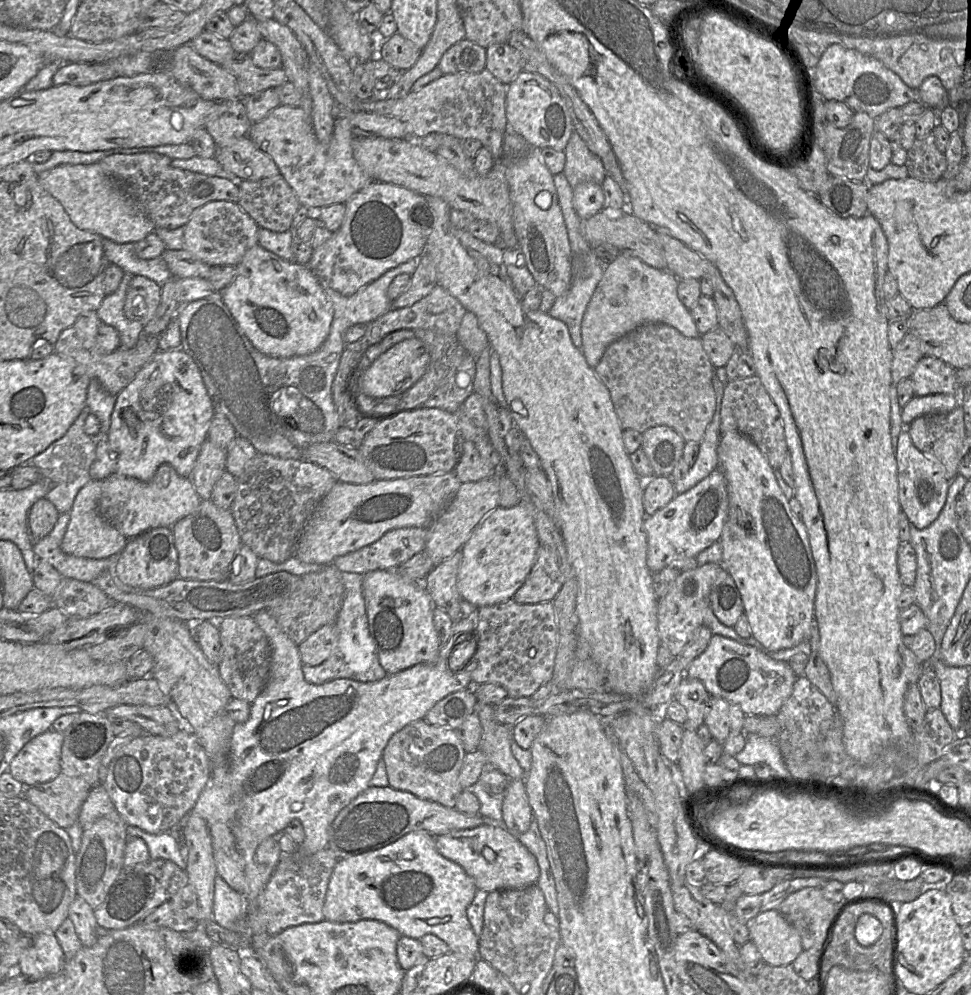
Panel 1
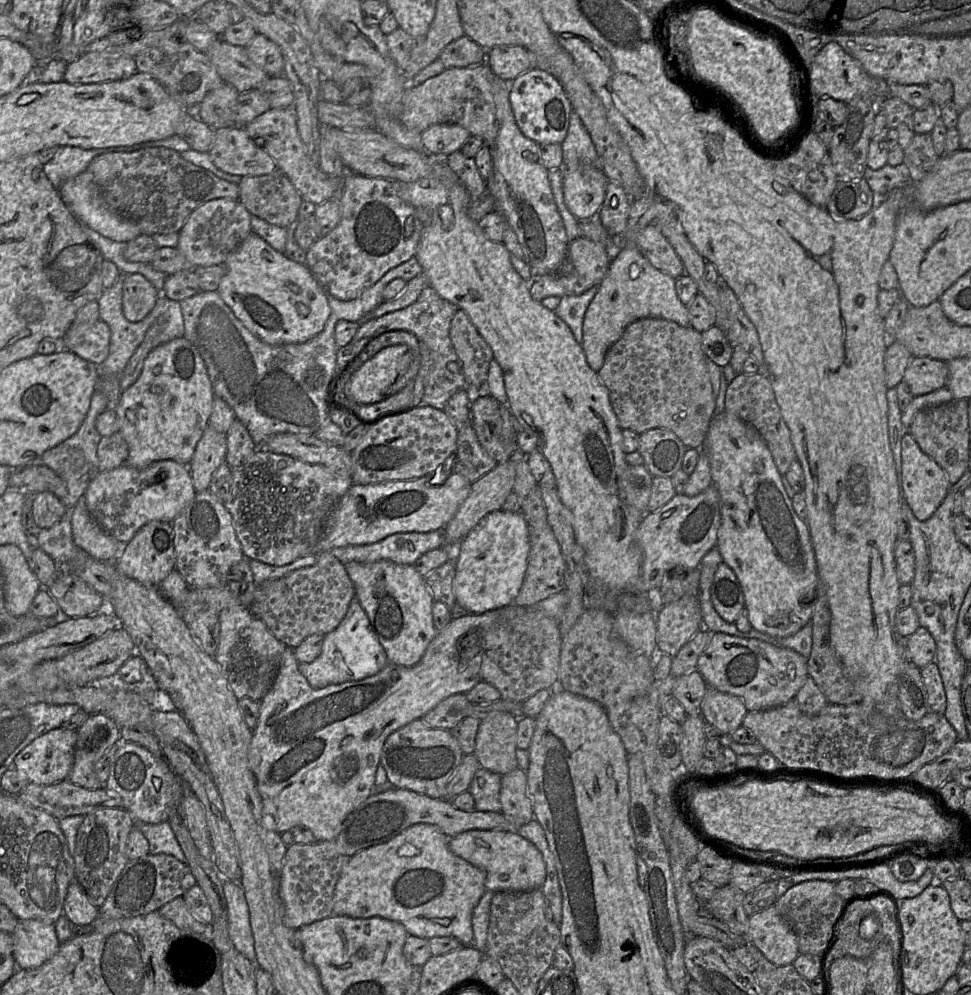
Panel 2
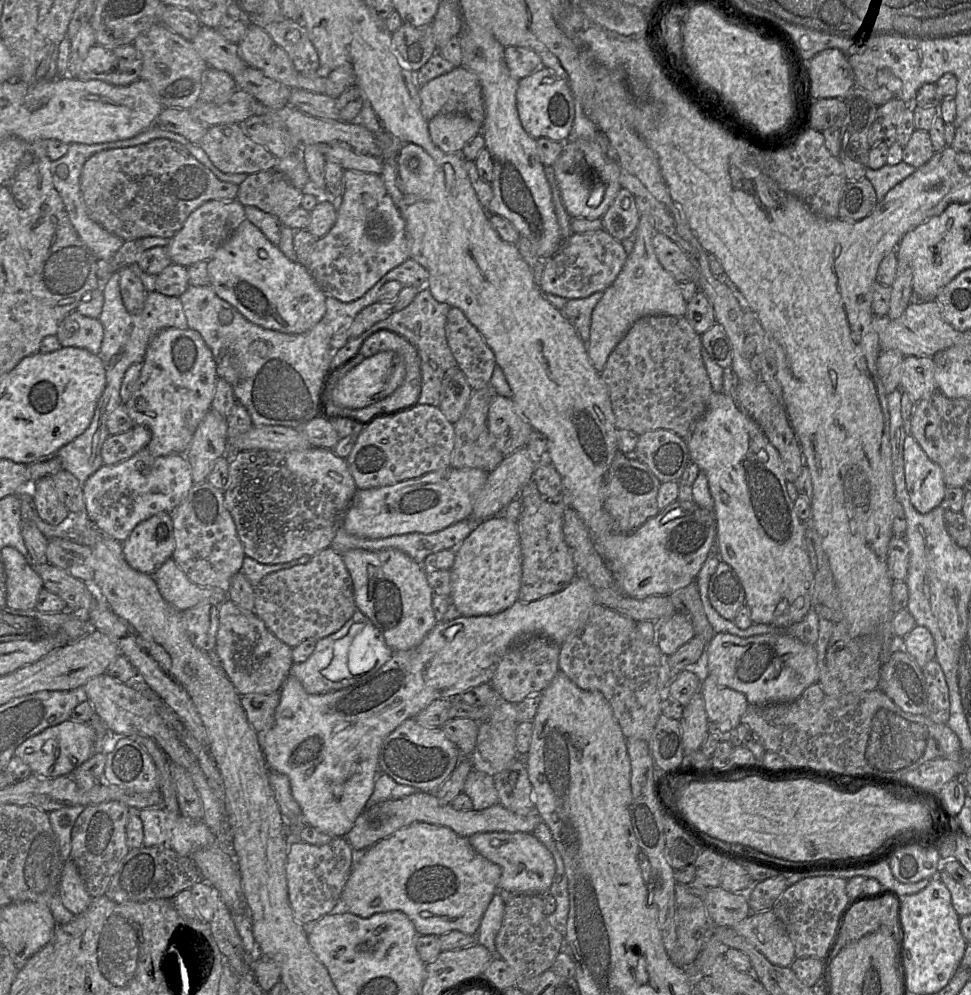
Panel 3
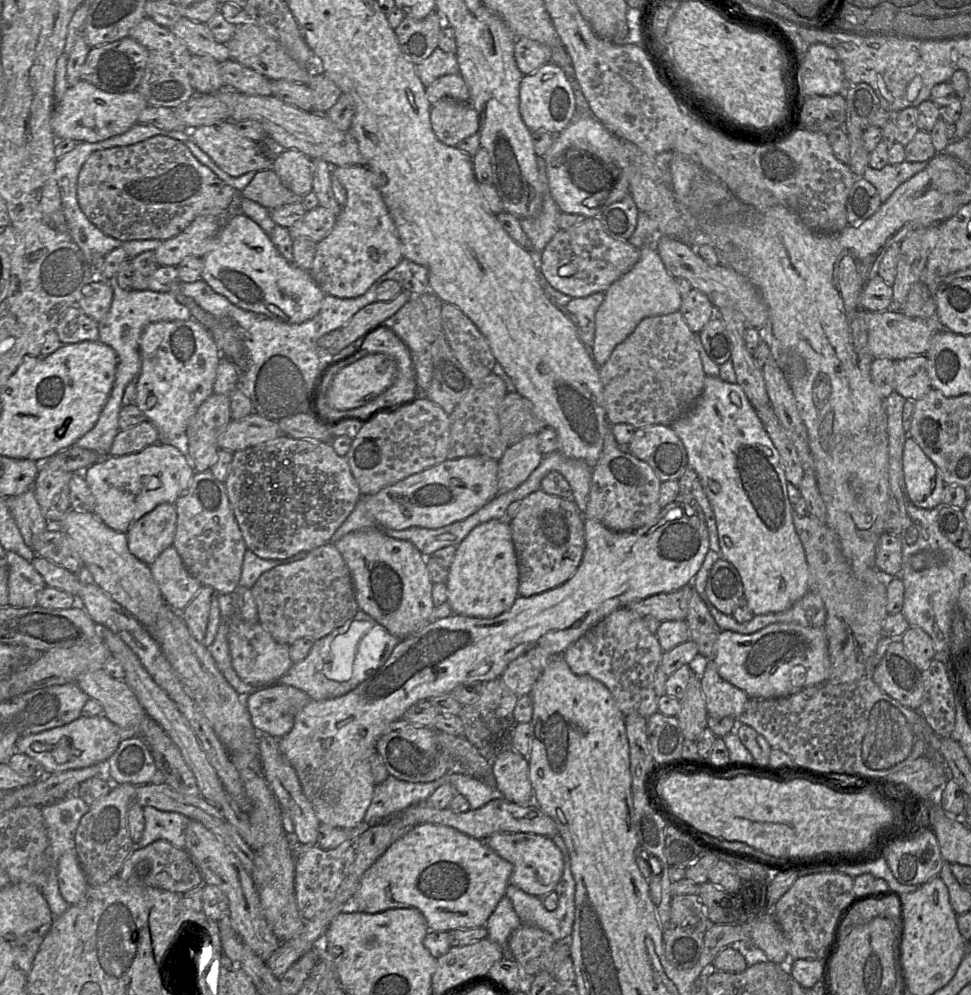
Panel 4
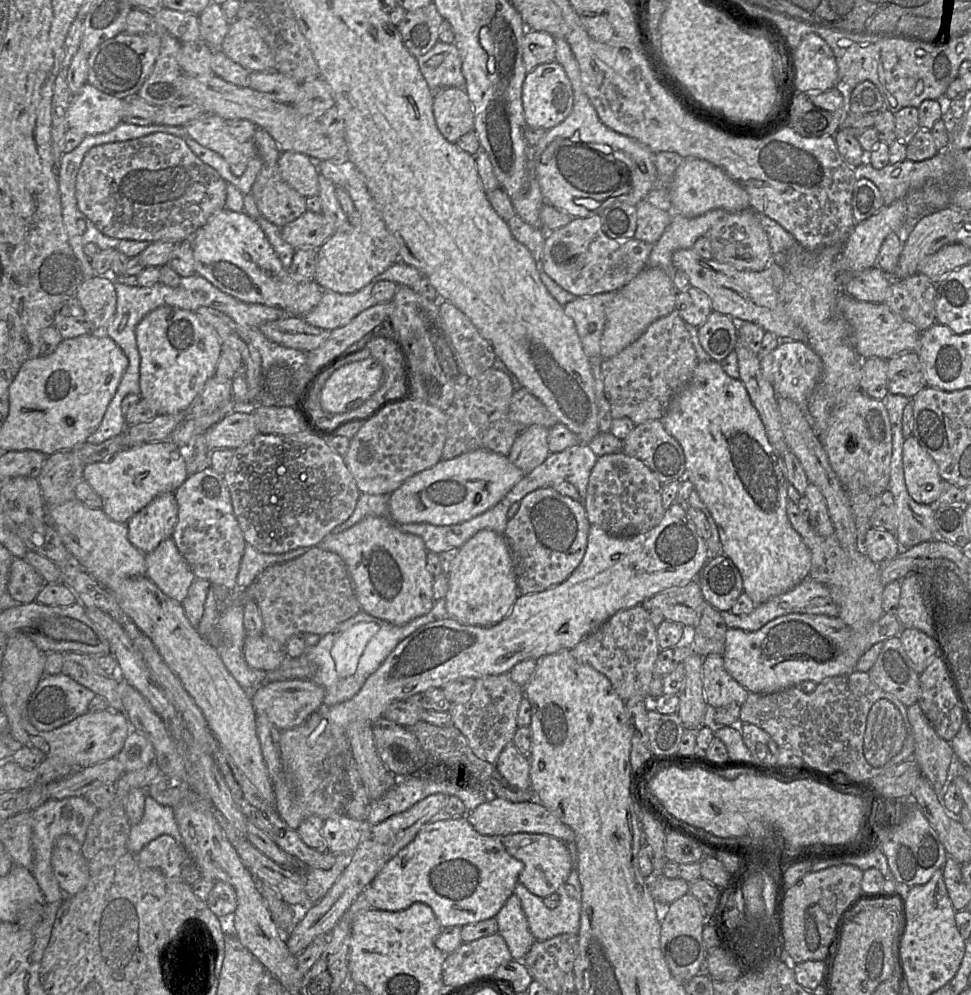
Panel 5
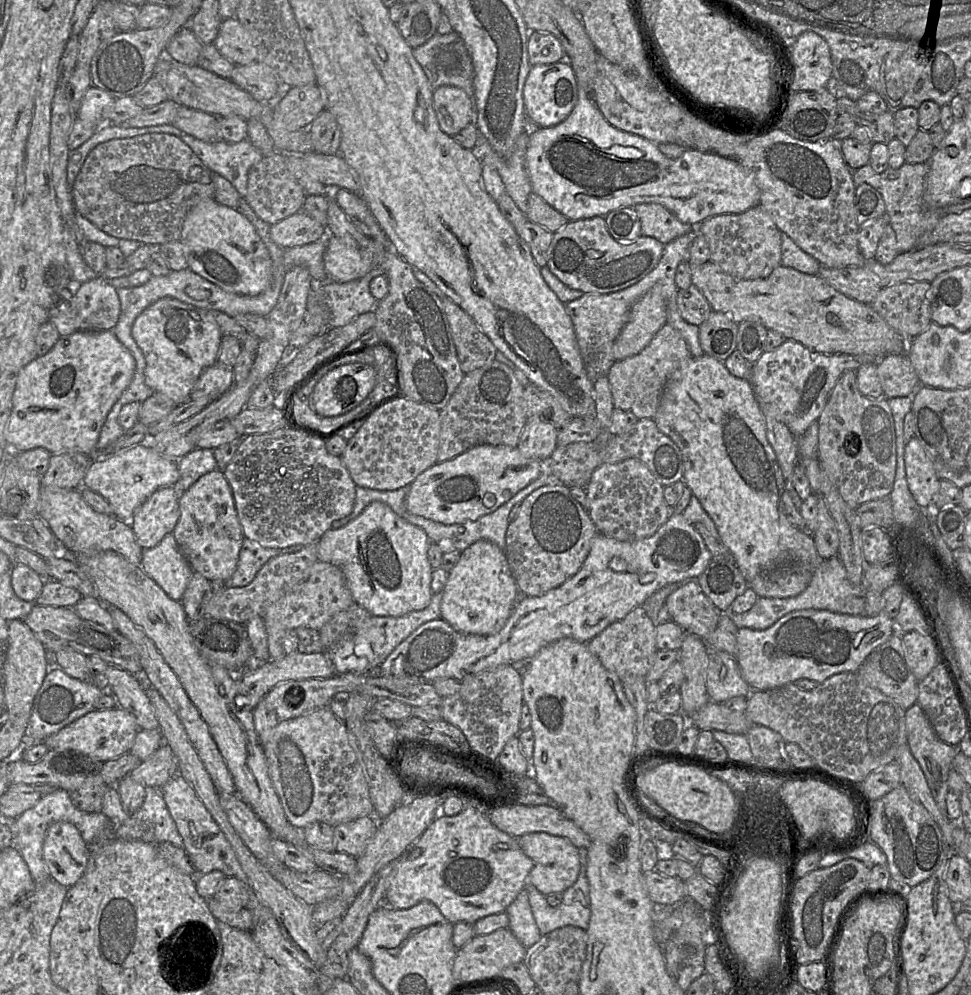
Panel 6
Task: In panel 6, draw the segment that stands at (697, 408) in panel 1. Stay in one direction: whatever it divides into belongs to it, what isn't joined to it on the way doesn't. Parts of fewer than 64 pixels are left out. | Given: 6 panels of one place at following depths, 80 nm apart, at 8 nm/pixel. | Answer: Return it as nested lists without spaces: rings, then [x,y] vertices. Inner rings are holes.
[[[666,323],[640,353],[615,361],[610,367],[607,379],[614,408],[631,412],[638,420],[652,419],[657,412],[665,384],[691,358],[682,336]]]

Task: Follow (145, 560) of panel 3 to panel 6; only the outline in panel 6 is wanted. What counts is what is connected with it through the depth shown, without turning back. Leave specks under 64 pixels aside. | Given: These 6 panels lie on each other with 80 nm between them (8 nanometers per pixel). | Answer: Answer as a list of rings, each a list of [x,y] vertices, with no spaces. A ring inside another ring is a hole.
[[[174,486],[163,487],[155,491],[135,511],[130,525],[138,545],[143,550],[155,547],[167,534],[173,532],[180,517],[179,498],[180,494]]]

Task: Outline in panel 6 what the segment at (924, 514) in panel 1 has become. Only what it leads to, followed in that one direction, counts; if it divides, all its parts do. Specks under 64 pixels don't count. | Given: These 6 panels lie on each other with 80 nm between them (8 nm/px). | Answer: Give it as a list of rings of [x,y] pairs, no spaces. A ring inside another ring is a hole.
[[[916,437],[905,445],[904,462],[908,487],[922,508],[932,508],[940,478]]]

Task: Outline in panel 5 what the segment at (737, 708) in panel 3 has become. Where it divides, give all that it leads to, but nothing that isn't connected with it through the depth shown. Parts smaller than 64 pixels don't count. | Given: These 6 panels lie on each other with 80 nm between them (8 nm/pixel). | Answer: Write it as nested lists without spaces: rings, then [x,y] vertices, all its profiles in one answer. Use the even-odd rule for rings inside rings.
[[[709,654],[703,658],[702,681],[706,703],[713,708],[730,703],[742,705],[749,694],[725,670],[722,654]]]

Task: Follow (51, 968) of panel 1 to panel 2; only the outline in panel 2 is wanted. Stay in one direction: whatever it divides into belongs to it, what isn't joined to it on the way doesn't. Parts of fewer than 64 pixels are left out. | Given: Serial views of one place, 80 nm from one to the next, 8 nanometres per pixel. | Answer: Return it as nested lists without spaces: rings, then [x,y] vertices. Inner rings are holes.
[[[18,920],[11,934],[16,969],[32,969],[51,959],[59,950],[55,924],[40,920]]]

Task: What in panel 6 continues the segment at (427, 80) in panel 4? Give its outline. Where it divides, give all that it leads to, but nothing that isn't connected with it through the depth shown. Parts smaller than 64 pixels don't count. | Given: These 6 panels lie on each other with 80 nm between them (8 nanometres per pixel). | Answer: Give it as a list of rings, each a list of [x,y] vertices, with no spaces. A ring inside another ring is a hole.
[[[455,32],[434,34],[421,46],[413,49],[432,91],[442,86],[454,86],[473,98],[474,68],[462,38]]]

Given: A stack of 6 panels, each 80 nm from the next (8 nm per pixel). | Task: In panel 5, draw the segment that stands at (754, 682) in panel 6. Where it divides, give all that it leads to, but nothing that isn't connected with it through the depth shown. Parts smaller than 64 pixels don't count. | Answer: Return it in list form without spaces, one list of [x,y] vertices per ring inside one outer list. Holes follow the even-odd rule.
[[[790,613],[766,623],[757,631],[748,632],[739,628],[728,628],[725,649],[722,654],[725,670],[748,692],[771,694],[810,680],[816,684],[826,678],[849,675],[855,671],[859,659],[874,644],[899,635],[902,625],[896,615],[884,613],[868,629],[853,629],[838,616]]]

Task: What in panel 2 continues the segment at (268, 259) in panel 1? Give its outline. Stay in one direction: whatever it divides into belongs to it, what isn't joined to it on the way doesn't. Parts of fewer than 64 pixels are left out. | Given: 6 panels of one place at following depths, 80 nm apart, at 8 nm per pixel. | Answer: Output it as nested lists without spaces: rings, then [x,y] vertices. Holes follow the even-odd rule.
[[[252,232],[229,254],[223,265],[226,273],[217,290],[219,296],[230,307],[236,318],[263,342],[270,345],[304,343],[324,329],[331,308],[325,290],[305,264],[290,260],[284,253],[278,252]]]

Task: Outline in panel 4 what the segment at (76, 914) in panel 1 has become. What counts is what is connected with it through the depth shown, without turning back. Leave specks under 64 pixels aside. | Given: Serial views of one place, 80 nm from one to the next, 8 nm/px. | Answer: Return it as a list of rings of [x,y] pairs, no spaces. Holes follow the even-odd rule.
[[[75,851],[66,852],[59,858],[56,874],[59,891],[69,905],[83,899],[89,885]]]

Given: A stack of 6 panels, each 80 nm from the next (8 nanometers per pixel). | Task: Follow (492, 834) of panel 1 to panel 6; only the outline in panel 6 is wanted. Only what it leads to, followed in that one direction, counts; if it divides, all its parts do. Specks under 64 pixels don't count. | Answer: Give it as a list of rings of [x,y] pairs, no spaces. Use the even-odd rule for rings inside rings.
[[[532,832],[518,838],[524,853],[532,859],[533,868],[528,876],[528,883],[544,895],[563,893],[577,880],[580,872],[579,848],[568,838],[554,836],[546,832]]]

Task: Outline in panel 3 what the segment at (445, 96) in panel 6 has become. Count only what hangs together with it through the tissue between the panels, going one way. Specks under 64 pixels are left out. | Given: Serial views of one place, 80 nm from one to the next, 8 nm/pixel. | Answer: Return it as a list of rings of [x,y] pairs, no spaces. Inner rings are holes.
[[[454,113],[438,114],[428,121],[432,142],[445,153],[460,153],[464,144],[478,133],[482,124]]]

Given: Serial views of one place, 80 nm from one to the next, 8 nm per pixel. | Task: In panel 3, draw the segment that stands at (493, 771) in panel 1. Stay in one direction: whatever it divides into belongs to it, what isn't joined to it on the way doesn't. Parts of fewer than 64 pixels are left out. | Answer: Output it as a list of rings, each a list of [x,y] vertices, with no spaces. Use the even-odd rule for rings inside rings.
[[[472,770],[468,774],[463,793],[470,797],[473,810],[483,810],[499,803],[494,777],[481,770]]]

